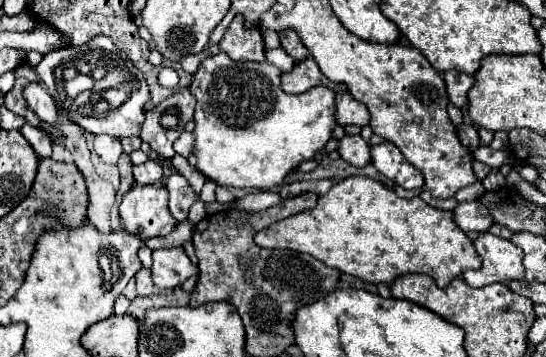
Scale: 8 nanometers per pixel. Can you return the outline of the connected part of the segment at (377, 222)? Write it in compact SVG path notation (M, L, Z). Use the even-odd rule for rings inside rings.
M347 177L339 181L329 193L319 197L313 209L259 231L255 243L263 249L309 253L325 265L367 283L391 283L399 275L425 273L443 289L463 271L481 267L473 243L455 227L451 211L431 207L421 197L401 199L395 191L369 177Z

